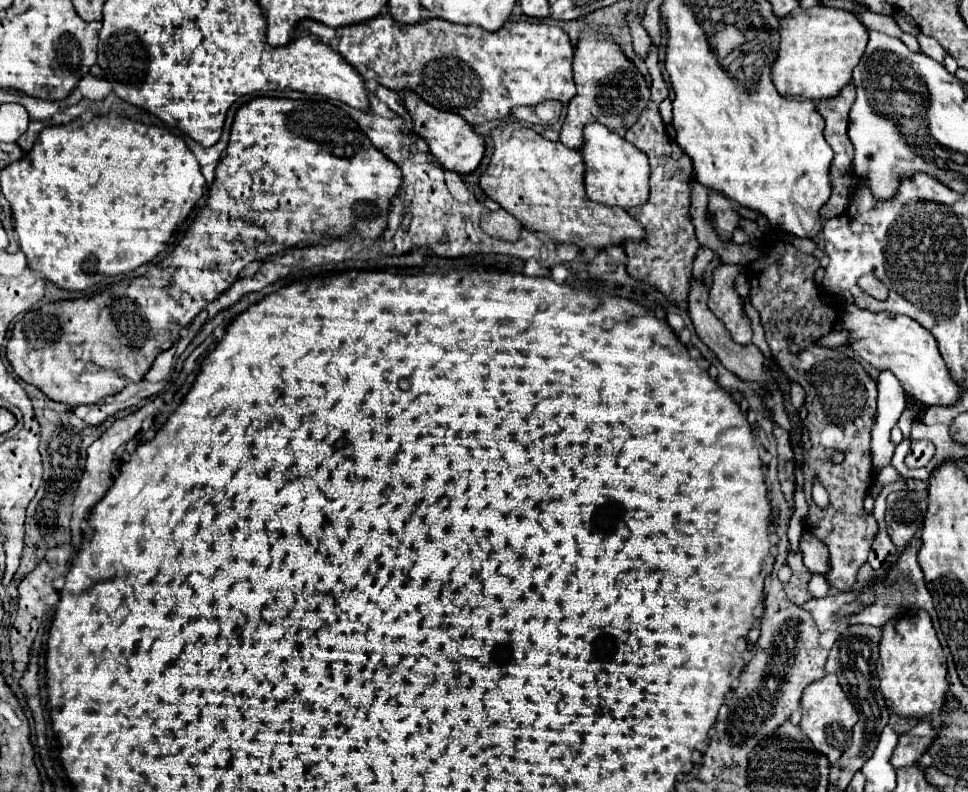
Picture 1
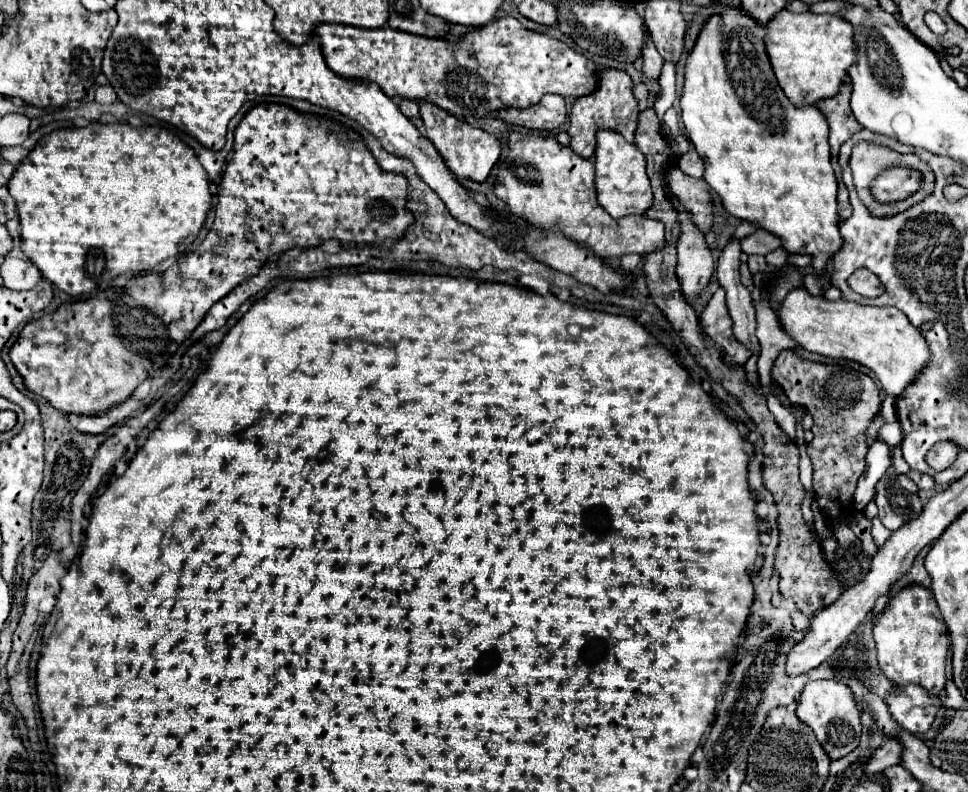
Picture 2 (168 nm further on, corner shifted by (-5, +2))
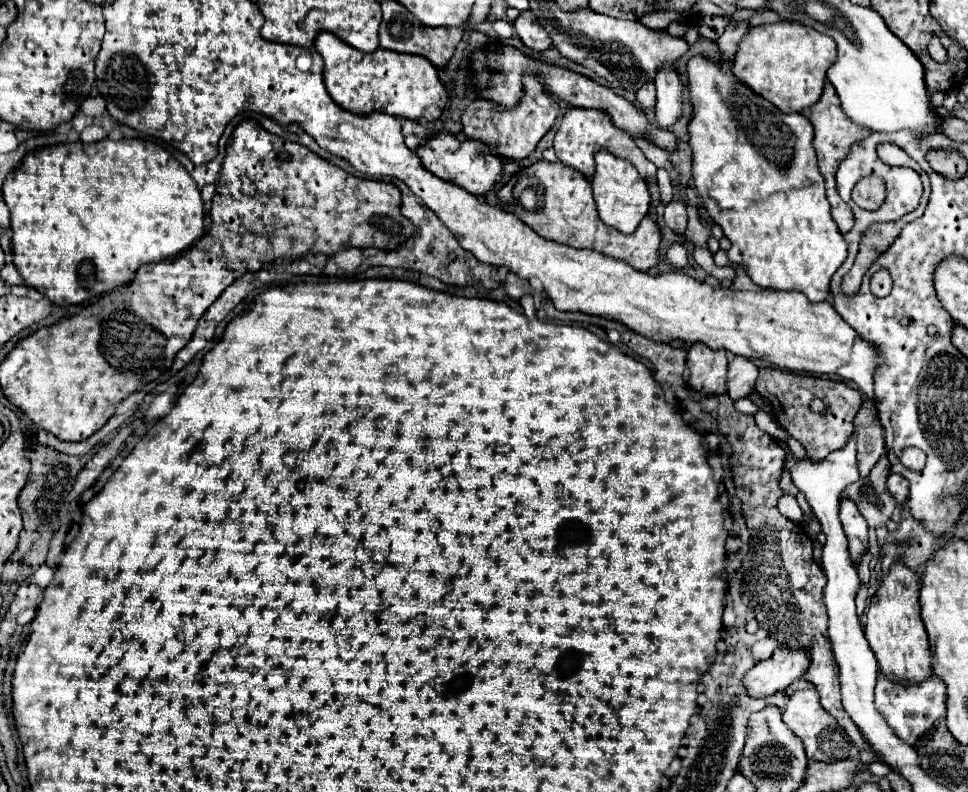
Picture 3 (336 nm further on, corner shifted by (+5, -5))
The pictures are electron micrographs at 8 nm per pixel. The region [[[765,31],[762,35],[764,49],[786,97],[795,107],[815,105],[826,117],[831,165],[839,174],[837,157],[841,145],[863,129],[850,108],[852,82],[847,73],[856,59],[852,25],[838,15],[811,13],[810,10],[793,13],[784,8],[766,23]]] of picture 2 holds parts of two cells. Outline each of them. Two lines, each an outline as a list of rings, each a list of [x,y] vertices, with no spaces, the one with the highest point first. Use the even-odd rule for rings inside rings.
[[[784,8],[766,23],[765,31],[766,34],[762,35],[762,40],[770,66],[779,87],[795,107],[815,105],[817,101],[834,97],[838,93],[848,68],[856,59],[853,28],[850,23],[840,19],[838,15],[811,13],[810,10],[793,13]]]
[[[848,74],[845,75],[842,84],[840,84],[840,88],[838,89],[838,93],[834,95],[834,97],[824,98],[821,101],[817,101],[815,106],[820,109],[823,113],[824,117],[826,117],[826,121],[829,126],[829,144],[830,144],[830,152],[831,152],[831,165],[833,170],[837,174],[841,172],[839,161],[837,157],[839,156],[839,150],[841,149],[841,145],[843,145],[847,139],[850,139],[852,135],[859,133],[863,126],[860,122],[857,121],[856,117],[853,117],[852,110],[850,108],[850,96],[852,94],[852,82],[850,80],[850,76]]]

